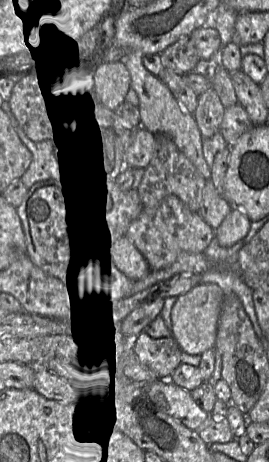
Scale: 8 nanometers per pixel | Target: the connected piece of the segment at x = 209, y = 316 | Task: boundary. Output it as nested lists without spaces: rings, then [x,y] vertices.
[[[199,283],[187,293],[177,297],[171,312],[171,336],[180,349],[190,355],[201,355],[216,348],[217,325],[224,291],[213,283]]]

